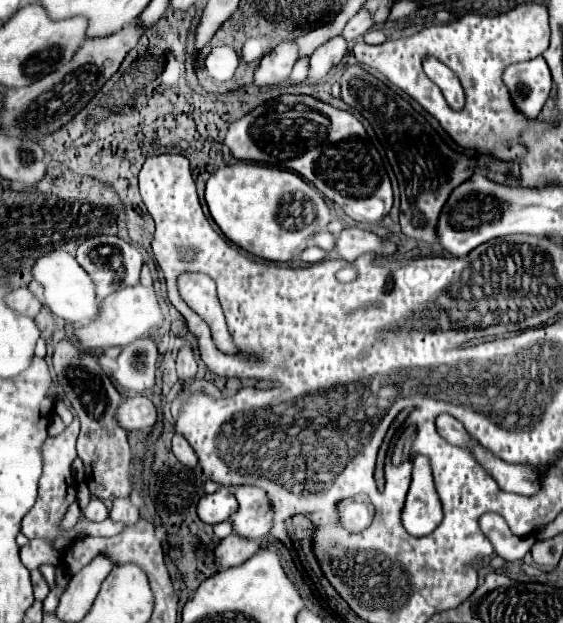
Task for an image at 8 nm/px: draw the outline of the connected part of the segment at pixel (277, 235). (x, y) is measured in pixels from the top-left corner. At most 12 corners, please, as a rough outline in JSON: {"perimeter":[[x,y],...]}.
{"perimeter":[[217,169],[205,201],[227,239],[293,259],[331,221],[297,173]]}

